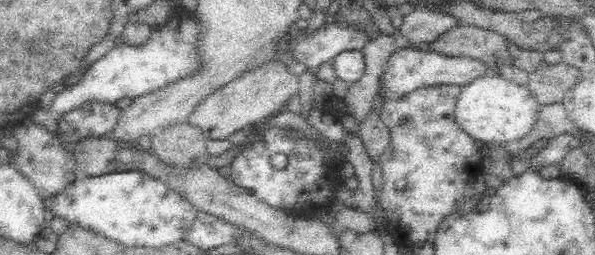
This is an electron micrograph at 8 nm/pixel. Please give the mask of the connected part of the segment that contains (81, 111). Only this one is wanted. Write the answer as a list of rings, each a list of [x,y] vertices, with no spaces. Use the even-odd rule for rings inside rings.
[[[94,100],[68,112],[59,122],[60,132],[72,139],[83,135],[110,134],[123,117],[116,102]]]

